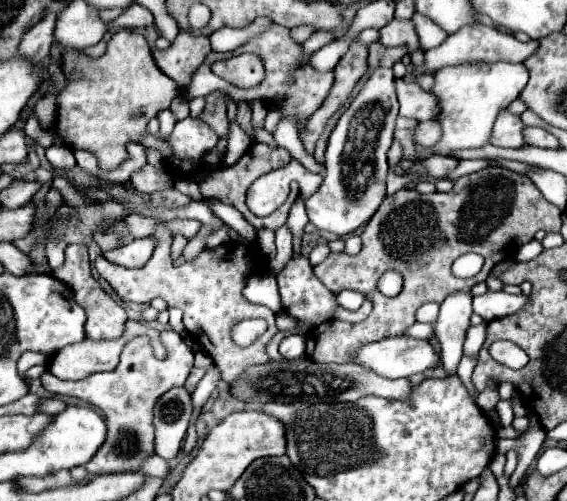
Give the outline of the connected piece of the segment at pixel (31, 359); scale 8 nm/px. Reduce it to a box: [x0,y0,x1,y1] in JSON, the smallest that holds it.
[17,351,46,378]

